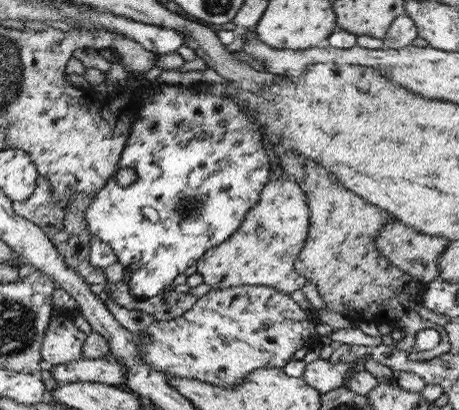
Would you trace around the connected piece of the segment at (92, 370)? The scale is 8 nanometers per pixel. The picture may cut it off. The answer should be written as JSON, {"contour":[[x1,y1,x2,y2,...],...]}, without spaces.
{"contour":[[107,354,104,358,80,359,59,365,44,365,59,384,69,382,97,382,127,390,123,364]]}

